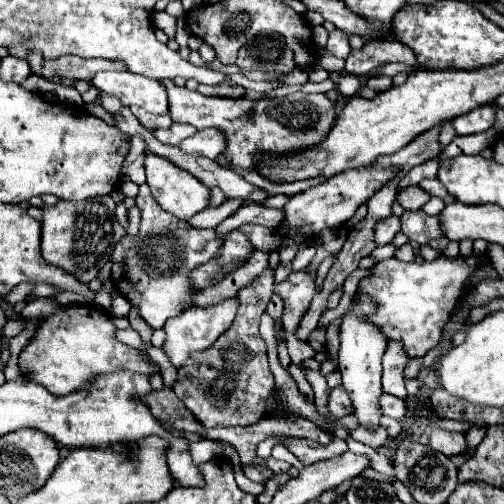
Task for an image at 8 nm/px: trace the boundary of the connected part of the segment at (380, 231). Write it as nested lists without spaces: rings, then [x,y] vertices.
[[[389,216],[381,222],[375,224],[375,244],[377,246],[385,246],[389,242],[393,242],[395,234],[401,230],[401,224],[399,224],[399,216]]]

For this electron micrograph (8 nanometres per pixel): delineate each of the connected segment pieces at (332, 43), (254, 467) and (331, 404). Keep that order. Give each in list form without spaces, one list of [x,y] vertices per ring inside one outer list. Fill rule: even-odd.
[[[333,30],[329,34],[329,40],[327,40],[327,46],[325,46],[333,56],[337,58],[347,58],[349,52],[351,52],[351,46],[347,42],[347,34],[341,32],[341,30]]]
[[[249,464],[249,466],[243,466],[243,470],[245,470],[247,478],[251,478],[251,480],[255,480],[255,482],[265,482],[267,478],[271,478],[271,476],[273,476],[273,472],[271,472],[269,468],[259,466],[259,464]]]
[[[337,386],[335,390],[331,390],[329,402],[327,402],[327,410],[337,418],[351,412],[351,400],[349,400],[349,396],[347,396],[343,386]]]

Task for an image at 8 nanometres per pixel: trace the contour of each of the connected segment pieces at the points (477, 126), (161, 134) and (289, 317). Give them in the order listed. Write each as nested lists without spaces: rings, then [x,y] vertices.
[[[481,106],[475,108],[463,116],[457,116],[455,120],[451,120],[453,130],[457,136],[467,136],[467,134],[479,134],[485,132],[493,126],[495,122],[495,108],[493,106]]]
[[[171,124],[169,128],[159,128],[159,130],[153,130],[153,136],[163,142],[163,144],[171,144],[171,146],[177,146],[181,140],[193,136],[197,130],[187,126],[187,124]]]
[[[307,270],[291,272],[285,278],[285,282],[281,282],[273,288],[273,292],[277,292],[285,302],[285,310],[283,310],[285,332],[295,332],[301,316],[307,312],[311,298],[317,292],[313,278],[307,274]]]

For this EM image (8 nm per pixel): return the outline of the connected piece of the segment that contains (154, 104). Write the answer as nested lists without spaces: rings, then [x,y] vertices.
[[[97,72],[91,86],[119,98],[123,106],[141,106],[151,114],[167,114],[167,90],[157,80],[133,72]]]

